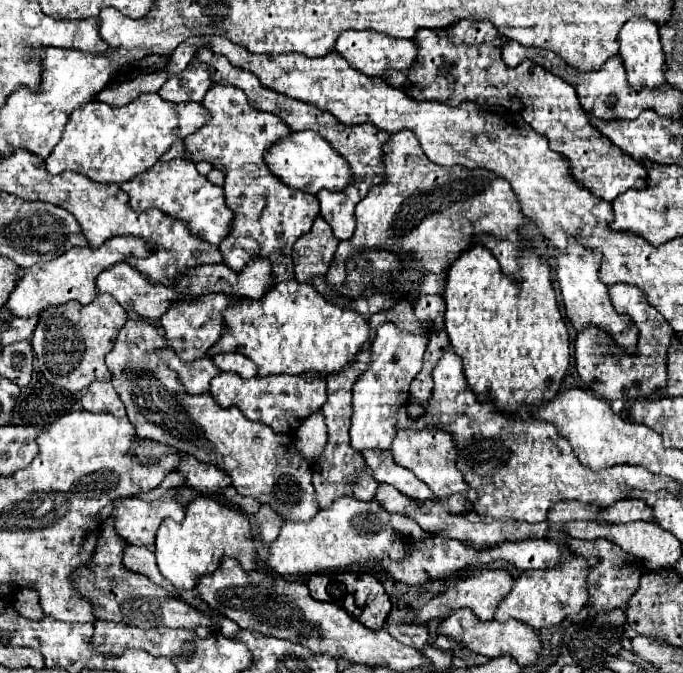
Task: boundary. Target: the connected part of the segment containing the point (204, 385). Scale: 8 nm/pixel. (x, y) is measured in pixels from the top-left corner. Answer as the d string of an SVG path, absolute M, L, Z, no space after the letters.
M165 346L159 352L159 358L165 360L171 370L177 372L179 380L183 382L183 386L185 386L185 390L189 394L207 392L209 390L209 382L221 372L221 370L217 370L217 366L213 366L211 358L199 358L199 360L195 360L191 364L185 364L185 362L179 360L179 356L169 346Z

